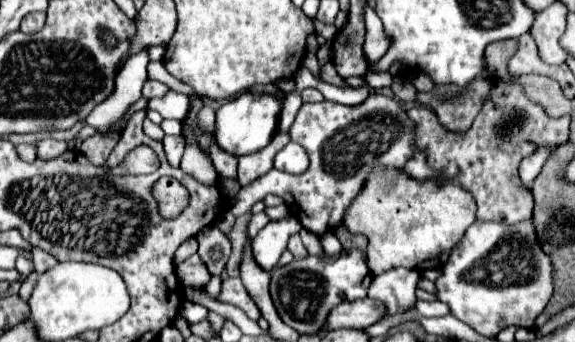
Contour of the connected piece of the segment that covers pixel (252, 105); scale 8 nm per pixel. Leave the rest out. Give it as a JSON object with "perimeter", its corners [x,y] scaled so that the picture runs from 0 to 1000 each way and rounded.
{"perimeter":[[[421,269],[407,292],[390,298],[376,322],[376,415],[383,433],[407,456],[424,456],[456,439],[470,421],[473,398],[483,380],[483,339],[490,322],[490,287],[477,275],[449,275],[449,269]]]}

